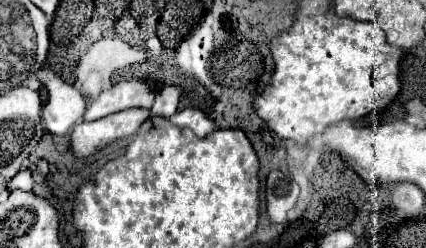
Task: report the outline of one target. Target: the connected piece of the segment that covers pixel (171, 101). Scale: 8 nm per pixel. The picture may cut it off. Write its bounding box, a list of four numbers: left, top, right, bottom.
[152,86,182,116]

